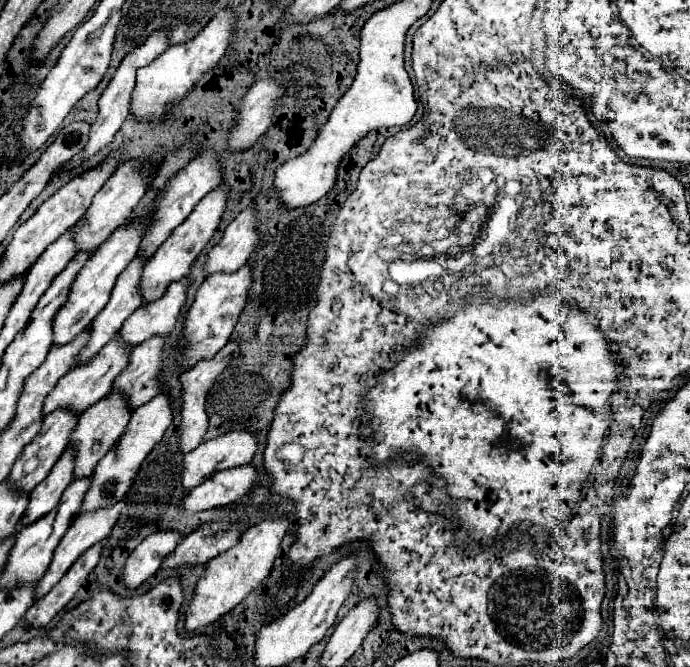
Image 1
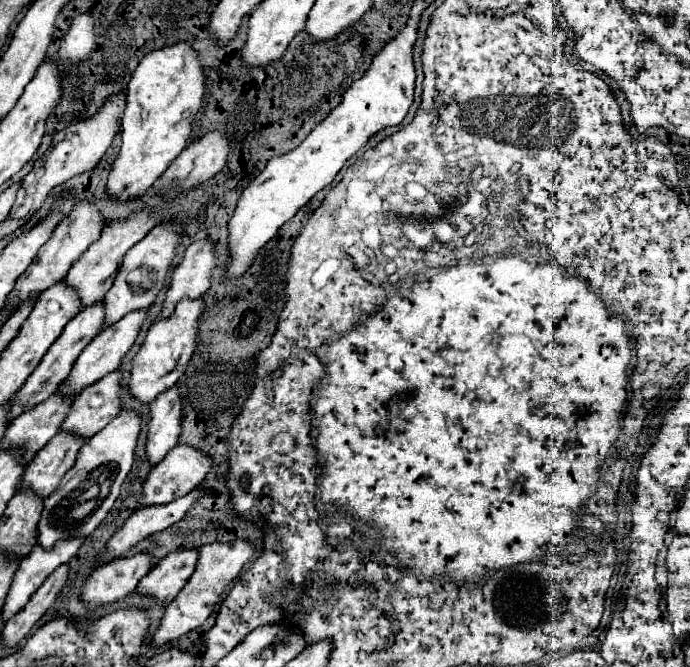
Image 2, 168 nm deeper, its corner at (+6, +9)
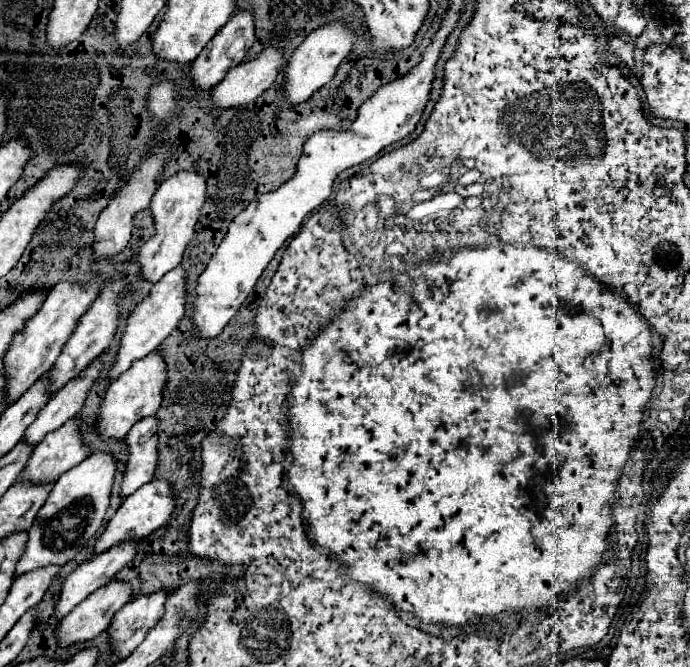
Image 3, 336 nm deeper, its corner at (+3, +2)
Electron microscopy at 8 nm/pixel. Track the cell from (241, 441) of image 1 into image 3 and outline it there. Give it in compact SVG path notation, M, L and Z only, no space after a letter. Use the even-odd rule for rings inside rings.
M157 478L157 480L143 484L139 490L135 490L133 494L129 494L125 498L125 502L117 510L117 514L109 520L105 532L99 536L99 540L95 544L95 552L105 552L111 546L115 546L123 540L129 540L129 538L149 536L153 530L157 530L169 522L173 510L175 510L175 496L173 496L171 482L167 482L165 478Z

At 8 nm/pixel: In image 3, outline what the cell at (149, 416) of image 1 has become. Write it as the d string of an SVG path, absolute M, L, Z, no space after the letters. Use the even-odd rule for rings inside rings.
M95 452L81 464L73 466L55 482L47 502L37 514L37 530L31 526L25 554L17 564L17 574L37 570L49 564L67 564L73 560L99 532L109 510L111 488L115 482L119 460L109 452ZM45 526L45 528L43 528ZM49 528L49 530L47 530Z

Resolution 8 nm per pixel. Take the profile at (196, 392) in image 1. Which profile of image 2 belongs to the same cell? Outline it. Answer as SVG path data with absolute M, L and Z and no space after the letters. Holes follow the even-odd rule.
M172 387L150 403L150 421L146 437L146 457L150 465L162 461L164 455L178 445L178 435L182 429L180 423L182 423L182 405L178 389Z

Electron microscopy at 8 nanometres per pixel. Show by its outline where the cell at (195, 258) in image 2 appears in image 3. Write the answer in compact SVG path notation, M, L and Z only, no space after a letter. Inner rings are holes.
M183 266L173 268L171 272L167 272L153 288L149 298L145 298L143 302L139 302L139 306L131 312L127 326L123 330L121 336L121 350L119 350L119 358L113 364L109 376L111 380L115 380L119 374L123 374L125 370L129 370L129 366L135 360L145 358L149 352L157 350L159 344L177 328L179 320L185 316L185 304L187 304L187 280L185 280L187 270Z

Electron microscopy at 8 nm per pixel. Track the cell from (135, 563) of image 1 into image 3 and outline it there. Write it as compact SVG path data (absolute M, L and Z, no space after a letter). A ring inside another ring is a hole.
M111 580L107 586L101 586L99 590L95 590L93 594L89 594L81 604L77 604L59 624L57 628L57 640L61 646L69 646L75 642L87 642L93 640L95 636L99 636L99 632L107 630L115 612L127 604L133 598L133 588L129 582L121 582L121 580Z

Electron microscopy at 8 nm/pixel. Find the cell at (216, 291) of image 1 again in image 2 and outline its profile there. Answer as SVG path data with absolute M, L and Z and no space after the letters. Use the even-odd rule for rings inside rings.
M182 299L176 305L176 311L172 313L170 319L164 319L150 327L140 351L132 359L128 391L134 399L138 399L140 403L150 403L162 391L168 391L170 387L176 385L178 377L184 373L184 369L194 353L194 347L198 343L198 321L200 321L202 311L204 311L202 299L194 299L194 301Z

